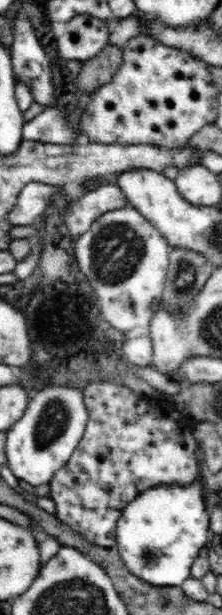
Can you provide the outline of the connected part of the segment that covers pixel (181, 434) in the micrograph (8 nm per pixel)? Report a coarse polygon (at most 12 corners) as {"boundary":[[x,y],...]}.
{"boundary":[[89,383],[88,422],[49,482],[99,547],[139,493],[188,486],[198,444],[173,405]]}

